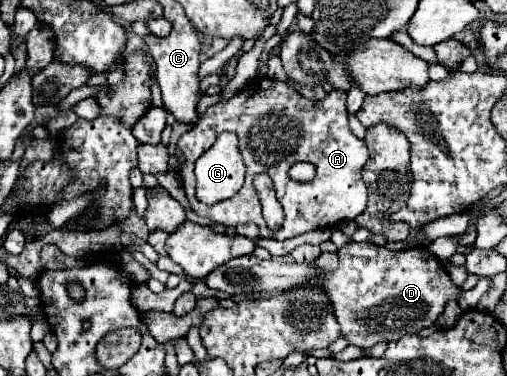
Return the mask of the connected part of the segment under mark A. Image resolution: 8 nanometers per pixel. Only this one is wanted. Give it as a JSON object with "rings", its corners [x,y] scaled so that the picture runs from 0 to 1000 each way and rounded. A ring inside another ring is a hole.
{"rings":[[[511,207],[511,234],[483,229],[460,261],[436,266],[432,277],[408,287],[393,330],[381,346],[365,351],[349,378],[349,394],[361,410],[357,479],[377,559],[389,574],[416,580],[420,590],[432,590],[440,601],[499,590],[511,601],[511,628],[542,638],[570,638],[613,612],[653,606],[677,585],[700,585],[724,543],[724,495],[712,473],[712,447],[728,426],[728,399],[724,383],[688,346],[680,266],[684,250],[677,239],[653,239],[641,266],[617,271],[598,261],[578,229],[562,218]],[[436,351],[467,356],[487,463],[475,511],[467,511],[452,532],[440,532],[436,543],[408,548],[396,543],[385,521],[381,436]],[[590,426],[621,436],[625,463],[613,484],[586,489],[566,473],[566,441],[578,441]],[[515,457],[535,463],[546,500],[546,532],[558,543],[562,559],[558,596],[546,612],[527,606],[515,574],[515,543],[507,537],[507,511],[499,500],[499,473]]]}

